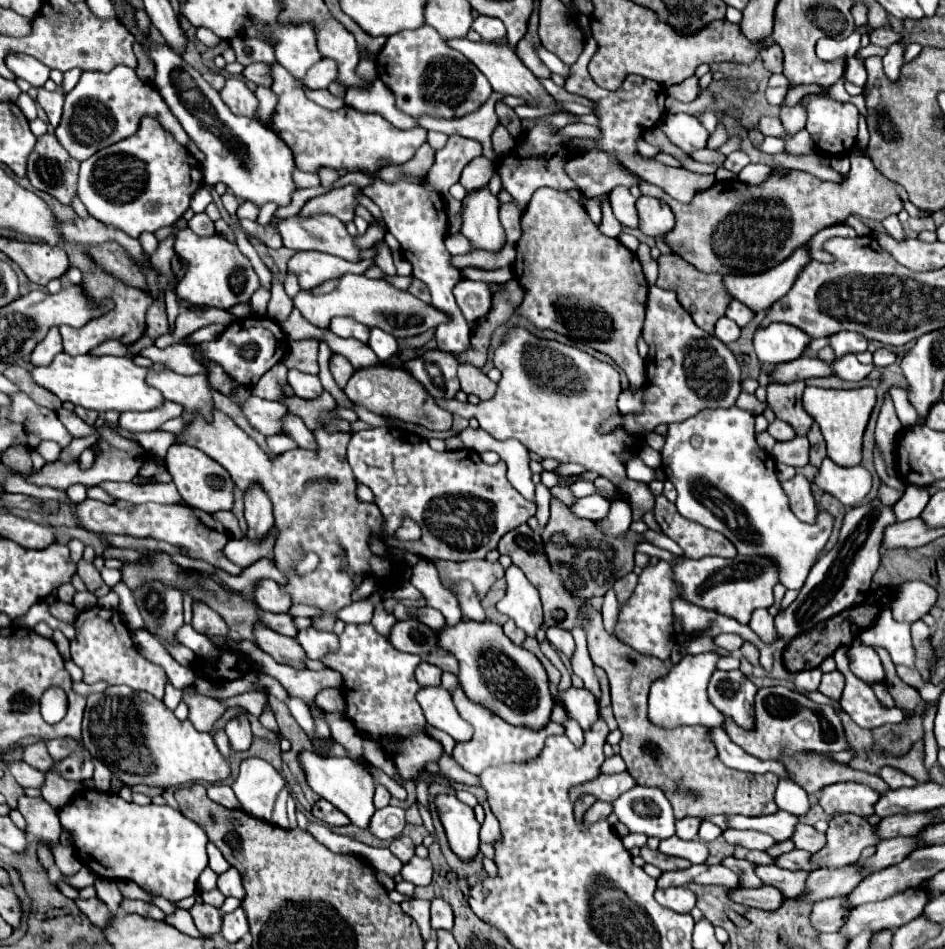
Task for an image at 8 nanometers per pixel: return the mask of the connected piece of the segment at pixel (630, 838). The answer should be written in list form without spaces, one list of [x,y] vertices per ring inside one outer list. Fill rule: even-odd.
[[[629,833],[622,837],[621,840],[626,849],[631,850],[634,849],[634,847],[644,847],[644,843],[646,843],[646,835]]]

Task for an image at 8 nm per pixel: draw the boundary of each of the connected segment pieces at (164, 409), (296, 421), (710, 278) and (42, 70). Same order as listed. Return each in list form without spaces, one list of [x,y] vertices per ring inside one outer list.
[[[166,401],[160,409],[144,411],[144,413],[122,413],[118,419],[118,427],[130,433],[142,433],[142,431],[154,431],[160,425],[164,425],[168,419],[180,417],[184,411],[180,405]]]
[[[288,411],[282,417],[280,423],[282,423],[282,435],[294,439],[298,443],[298,447],[302,447],[302,449],[316,449],[316,441],[314,441],[312,431],[304,425],[304,421],[298,415]]]
[[[674,253],[668,255],[660,255],[658,257],[658,265],[660,265],[660,275],[656,285],[662,289],[672,289],[678,293],[678,301],[680,305],[692,315],[694,323],[704,329],[706,333],[714,333],[714,323],[724,315],[726,307],[730,305],[732,297],[728,295],[728,291],[724,289],[724,279],[718,273],[702,273],[698,271],[694,265],[686,263],[684,259],[680,259]]]
[[[14,51],[8,53],[6,65],[16,77],[26,79],[34,87],[44,85],[48,81],[48,75],[50,75],[48,67],[44,67],[40,61],[36,61],[34,57],[30,57],[26,53],[14,53]]]

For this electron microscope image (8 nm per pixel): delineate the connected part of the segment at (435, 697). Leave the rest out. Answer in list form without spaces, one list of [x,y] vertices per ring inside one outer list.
[[[420,687],[418,703],[426,721],[436,729],[446,731],[454,741],[468,741],[472,737],[472,725],[458,715],[452,697],[444,687]]]

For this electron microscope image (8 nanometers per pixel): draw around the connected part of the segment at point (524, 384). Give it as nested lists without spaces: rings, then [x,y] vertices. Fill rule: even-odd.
[[[516,327],[516,329],[510,329],[504,343],[494,351],[494,365],[502,371],[502,379],[498,383],[496,395],[490,401],[480,401],[478,405],[472,405],[468,401],[460,403],[456,399],[448,399],[448,401],[434,399],[436,405],[454,415],[466,417],[466,419],[476,417],[480,423],[480,429],[488,431],[496,439],[518,439],[526,449],[538,453],[540,457],[550,457],[560,463],[578,463],[578,465],[586,467],[588,471],[594,471],[600,477],[610,479],[620,493],[626,493],[628,503],[632,507],[632,519],[642,519],[642,515],[646,511],[654,509],[654,495],[652,495],[650,487],[646,483],[628,479],[626,465],[620,459],[620,455],[626,451],[638,453],[640,445],[644,445],[644,437],[632,435],[624,427],[616,427],[608,433],[600,433],[602,421],[606,421],[614,415],[620,415],[620,411],[616,407],[616,399],[618,399],[618,391],[620,391],[620,377],[618,377],[618,371],[610,363],[598,361],[592,355],[588,355],[586,351],[580,351],[576,347],[562,345],[558,341],[538,339],[538,337],[530,335],[526,329]]]

